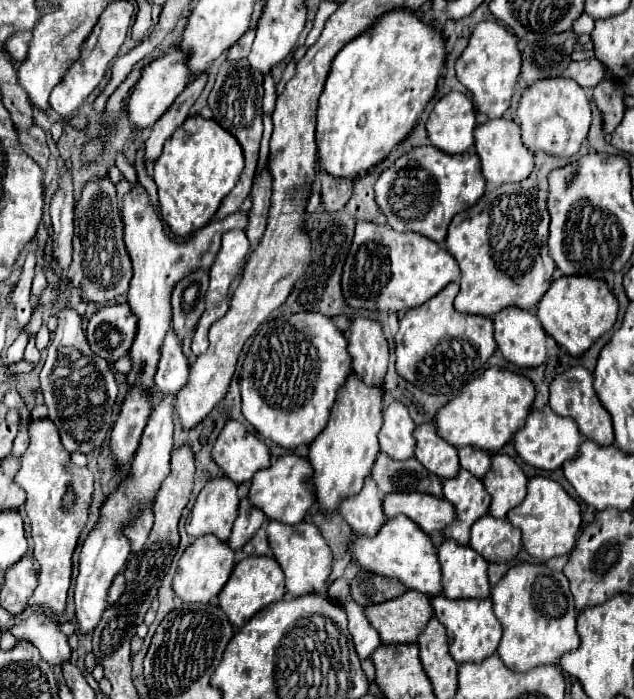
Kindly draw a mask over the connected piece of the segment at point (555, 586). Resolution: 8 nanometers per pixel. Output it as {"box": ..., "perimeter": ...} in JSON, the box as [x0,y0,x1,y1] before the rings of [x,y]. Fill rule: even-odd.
{"box":[491,562,579,672],"perimeter":[[[519,562],[491,590],[493,612],[503,624],[503,638],[497,654],[513,672],[527,672],[541,664],[557,664],[563,652],[579,646],[575,630],[577,608],[563,572],[555,572],[545,564]]]}

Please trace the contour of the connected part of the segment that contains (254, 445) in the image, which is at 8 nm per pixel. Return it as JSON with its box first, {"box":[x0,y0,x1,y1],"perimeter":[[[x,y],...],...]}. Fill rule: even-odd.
{"box":[213,420,269,484],"perimeter":[[[229,420],[213,446],[213,460],[235,484],[251,480],[257,470],[269,466],[269,448],[241,422]]]}

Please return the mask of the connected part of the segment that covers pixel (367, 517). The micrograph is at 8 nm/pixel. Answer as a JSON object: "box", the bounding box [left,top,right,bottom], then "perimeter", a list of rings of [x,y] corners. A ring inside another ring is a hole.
{"box":[339,476,385,536],"perimeter":[[[371,476],[365,478],[365,484],[359,494],[341,500],[339,514],[351,526],[353,532],[375,536],[375,532],[385,522],[385,514],[383,514],[383,500]]]}

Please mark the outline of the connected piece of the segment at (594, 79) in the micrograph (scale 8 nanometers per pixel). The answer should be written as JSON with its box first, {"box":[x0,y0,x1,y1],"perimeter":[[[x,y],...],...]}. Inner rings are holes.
{"box":[563,58,607,90],"perimeter":[[[591,58],[581,62],[571,62],[563,76],[575,80],[585,90],[593,90],[597,84],[605,80],[605,72],[607,72],[605,66],[597,58]]]}

